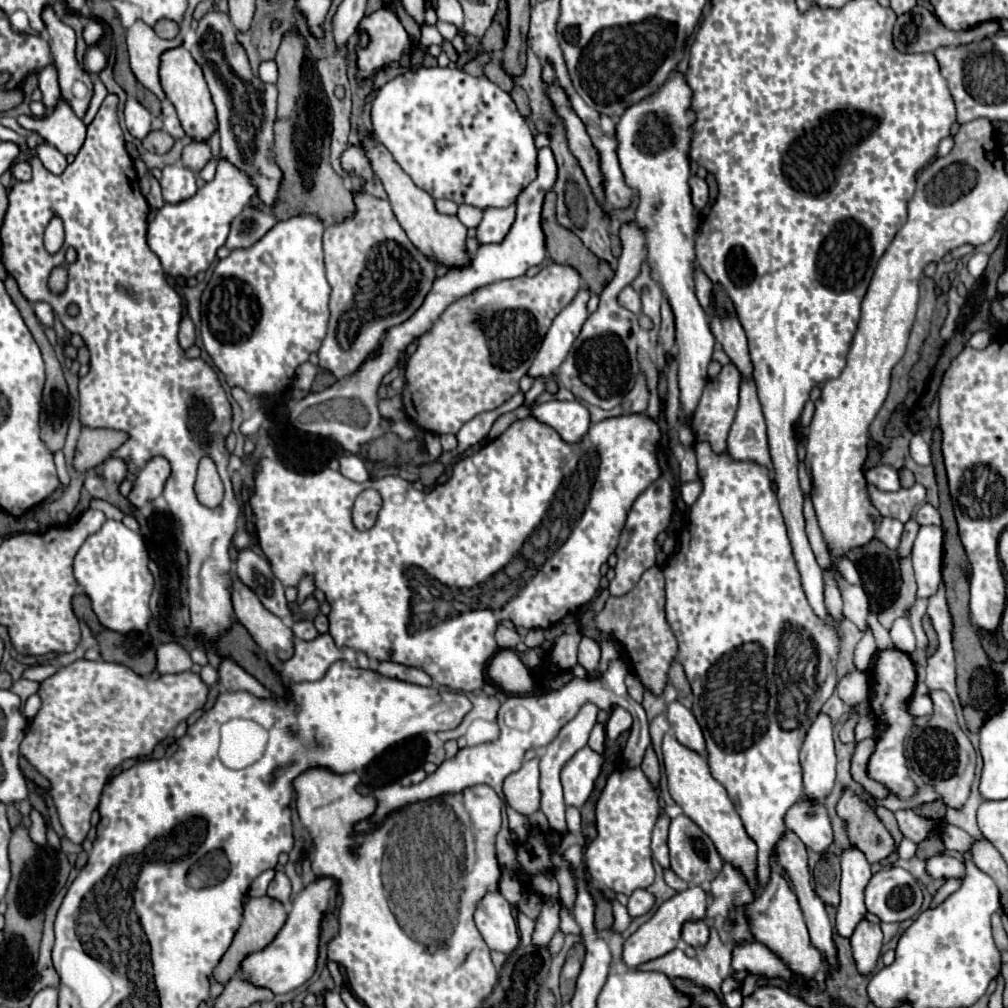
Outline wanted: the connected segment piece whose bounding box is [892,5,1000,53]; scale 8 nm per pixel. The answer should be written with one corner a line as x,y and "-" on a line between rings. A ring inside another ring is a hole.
916,5
912,11
898,17
898,21
894,25
892,41
900,53
926,53
926,51
934,51
938,47
960,47
960,45
966,45
972,41
980,41
980,39
990,37
998,31
1000,31
998,23
982,23
982,25
968,29
968,31
948,31
944,25
940,25
940,21
926,7

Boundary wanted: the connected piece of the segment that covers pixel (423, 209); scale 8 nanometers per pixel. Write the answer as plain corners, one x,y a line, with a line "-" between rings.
368,141
366,145
372,145
372,167
376,169
376,175
380,177
390,205
394,209
394,215
398,219
398,223
402,225
402,229
406,231
408,239
414,243
414,247
426,255
430,261
434,261
436,265
444,265
448,269
452,267
468,267
470,265
470,255
460,255
460,239
466,239
466,229
464,225
460,225
458,217
450,217
450,215
442,215
436,211
434,207
434,199
422,191
420,187
414,185
414,181
400,169
400,165
394,161
394,157
388,153
388,149
380,143
372,143

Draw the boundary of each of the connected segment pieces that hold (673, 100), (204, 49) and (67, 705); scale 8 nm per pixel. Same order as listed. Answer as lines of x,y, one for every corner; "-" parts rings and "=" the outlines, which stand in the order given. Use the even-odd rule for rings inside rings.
672,71
670,79
650,97
644,97
642,101
634,103
624,111
624,115
616,123
616,141
618,141
618,161
626,179
626,185
638,193
638,207
636,207
636,225
644,231
646,239
646,251
648,251
648,265
652,279
662,287
664,299
668,301
674,323
676,323
676,345
678,345
678,383
680,383
680,403
684,413
690,417
692,411
698,405
700,393
706,385
706,367
712,359
714,351
714,335
710,331
710,319
702,305
696,299
696,253
694,253
694,237
700,225
700,213
692,205
690,195
690,141
694,135
694,121
696,111
692,109
692,89
686,81
686,77
678,71
=
218,9
206,13
198,21
196,45
190,49
190,53
202,67
212,101
216,105
222,155
252,175
254,183
258,185
258,197
270,207
276,199
276,185
280,185
280,169
276,169
274,159
264,161
264,157
270,153
274,137
272,125
276,119
276,85
266,87
252,75
246,53
236,41
236,29
230,23
230,17
=
78,659
42,681
38,695
42,697
42,707
26,729
20,753
50,781
50,795
58,809
58,819
66,837
72,843
82,843
90,831
90,817
98,807
100,791
110,773
130,757
152,753
156,743
166,739
182,719
188,719
188,715
206,703
208,687
190,671
146,681
132,669
118,663

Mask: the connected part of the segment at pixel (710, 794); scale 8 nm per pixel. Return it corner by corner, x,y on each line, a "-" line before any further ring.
666,733
662,739
662,755
664,755
664,771
668,777
668,791
672,799
682,807
684,815
688,815
716,845
720,857
738,869
744,871
746,879
754,885
754,869
756,869
756,845
744,833
744,825
734,811
734,805
728,801
726,789
712,777
708,769
708,761
692,749
680,745
672,733

